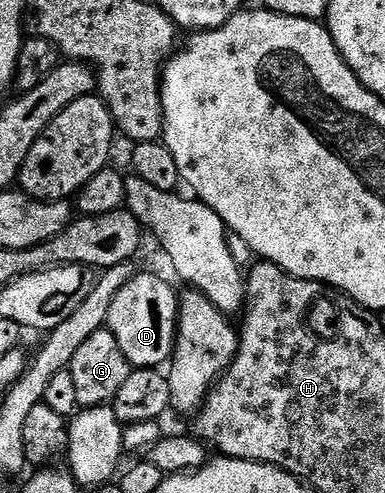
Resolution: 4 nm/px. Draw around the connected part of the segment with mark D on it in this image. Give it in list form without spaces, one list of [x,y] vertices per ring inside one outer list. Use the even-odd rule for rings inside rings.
[[[136,272],[135,277],[113,299],[106,328],[121,346],[121,355],[137,369],[159,369],[170,362],[175,351],[175,330],[179,328],[180,294],[167,281],[151,273]]]

